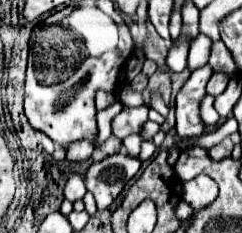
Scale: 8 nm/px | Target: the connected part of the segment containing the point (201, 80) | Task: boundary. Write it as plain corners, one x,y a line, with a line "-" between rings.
203,66
199,70
195,70
191,74
191,78
185,82
185,86
179,90
177,94
177,140
168,151
167,162
171,167
174,167
179,158
179,142
183,140
195,140
205,132
205,124
199,116
199,106
205,92
205,86
211,78
211,66

